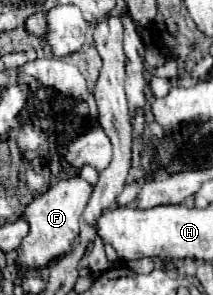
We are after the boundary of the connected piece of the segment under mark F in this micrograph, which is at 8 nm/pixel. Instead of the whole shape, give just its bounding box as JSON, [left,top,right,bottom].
[16,177,92,269]

